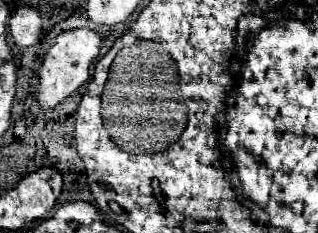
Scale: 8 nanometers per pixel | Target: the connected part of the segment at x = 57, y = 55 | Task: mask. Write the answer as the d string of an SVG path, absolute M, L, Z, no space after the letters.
M75 28L75 30L59 34L55 44L45 54L45 60L39 72L39 88L37 88L39 104L43 108L55 108L69 94L73 94L79 86L83 86L91 76L91 66L95 58L99 56L101 46L103 46L103 34L91 28Z

